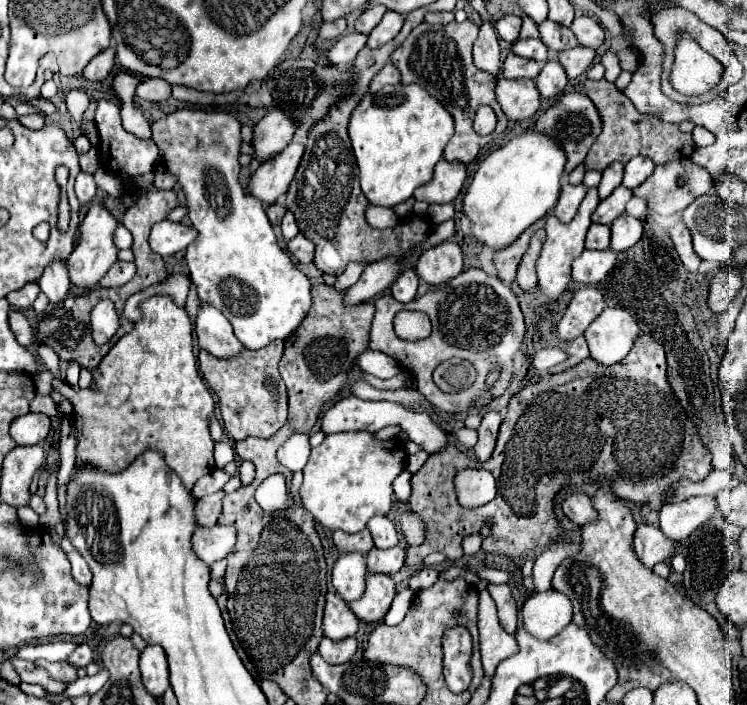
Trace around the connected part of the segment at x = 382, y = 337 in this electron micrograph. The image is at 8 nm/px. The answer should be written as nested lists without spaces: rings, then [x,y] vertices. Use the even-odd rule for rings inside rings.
[[[469,268],[469,270],[461,272],[459,276],[455,276],[453,280],[439,284],[439,286],[429,286],[429,284],[423,286],[423,284],[425,282],[421,282],[421,288],[419,288],[419,294],[415,296],[415,300],[411,300],[407,304],[399,304],[391,296],[377,298],[375,318],[373,318],[371,332],[369,332],[369,348],[385,352],[389,356],[395,356],[395,360],[407,372],[415,374],[417,390],[443,412],[451,412],[451,414],[469,412],[477,406],[479,396],[483,392],[491,392],[491,398],[499,398],[509,388],[509,384],[515,376],[513,360],[515,360],[517,352],[521,350],[521,342],[523,342],[523,334],[525,334],[523,314],[519,310],[515,292],[509,286],[505,286],[499,278],[489,276],[479,268]],[[403,308],[419,310],[429,316],[429,320],[433,322],[433,332],[429,338],[417,340],[417,342],[403,342],[395,336],[393,318]],[[453,356],[475,364],[477,380],[469,390],[445,394],[435,386],[431,374],[437,364],[441,364],[443,360],[449,360]],[[493,370],[499,372],[499,378],[495,380],[495,384],[487,386],[485,384],[487,376]]]

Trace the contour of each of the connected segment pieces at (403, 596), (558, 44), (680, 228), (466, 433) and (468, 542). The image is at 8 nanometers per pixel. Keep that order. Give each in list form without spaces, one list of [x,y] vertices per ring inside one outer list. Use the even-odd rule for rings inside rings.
[[[407,588],[407,590],[401,590],[401,592],[395,596],[395,600],[393,600],[389,612],[385,614],[383,622],[385,622],[387,626],[397,626],[399,622],[403,622],[403,618],[407,616],[407,612],[409,612],[411,606],[413,606],[413,598],[415,598],[415,594],[413,594],[409,588]]]
[[[551,20],[541,22],[539,32],[541,32],[541,40],[545,42],[545,46],[555,50],[555,52],[561,52],[561,50],[577,46],[575,34],[569,28],[557,24],[557,22],[551,22]]]
[[[677,222],[675,226],[671,226],[669,228],[669,236],[671,236],[673,246],[675,246],[681,262],[685,264],[685,268],[689,272],[697,272],[701,260],[699,260],[699,256],[695,254],[693,246],[691,246],[691,232],[685,228],[685,224],[683,222]]]
[[[464,427],[456,432],[458,441],[467,448],[473,448],[478,440],[478,433],[476,430]]]
[[[471,534],[471,536],[467,536],[465,540],[463,540],[463,552],[465,554],[475,554],[475,552],[479,552],[481,550],[481,542],[483,542],[483,536],[481,534]]]

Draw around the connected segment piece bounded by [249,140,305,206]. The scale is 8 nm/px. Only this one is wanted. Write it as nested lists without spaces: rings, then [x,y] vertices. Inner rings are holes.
[[[293,140],[275,158],[263,162],[251,178],[249,192],[255,198],[259,198],[261,202],[265,202],[265,206],[277,202],[277,198],[287,192],[289,182],[293,180],[299,160],[303,156],[303,150],[305,150],[305,146],[301,142]]]

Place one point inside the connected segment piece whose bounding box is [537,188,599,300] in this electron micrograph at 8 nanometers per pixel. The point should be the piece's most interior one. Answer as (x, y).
(564, 243)

